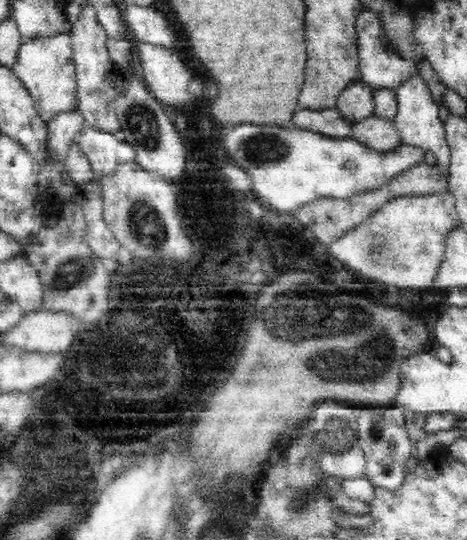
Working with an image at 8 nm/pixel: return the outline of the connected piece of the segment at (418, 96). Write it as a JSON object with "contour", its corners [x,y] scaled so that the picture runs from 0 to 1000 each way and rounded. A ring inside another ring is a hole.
{"contour":[[[872,133],[872,141],[859,144],[850,159],[837,163],[846,180],[846,211],[829,220],[842,231],[842,246],[852,267],[893,272],[925,280],[946,307],[957,307],[961,298],[961,272],[951,246],[951,233],[940,228],[938,213],[946,204],[936,191],[923,183],[919,161],[910,156],[906,143],[891,133]]]}

